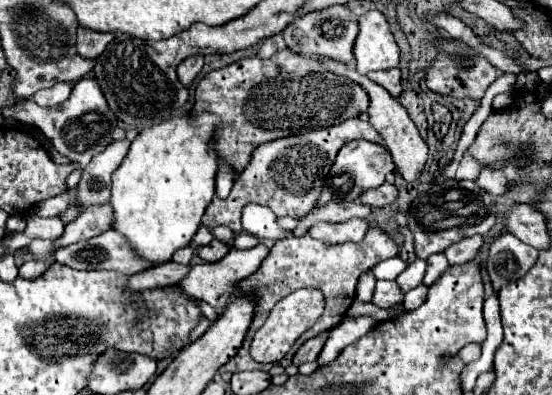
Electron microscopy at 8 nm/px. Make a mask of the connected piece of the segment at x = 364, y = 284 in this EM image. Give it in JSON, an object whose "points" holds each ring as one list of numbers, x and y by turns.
{"points":[[371,270,363,272,363,276,357,282,357,296,355,298,359,302,369,302,371,300,371,292,375,290,375,282,377,282,377,278,375,278,375,274]]}

